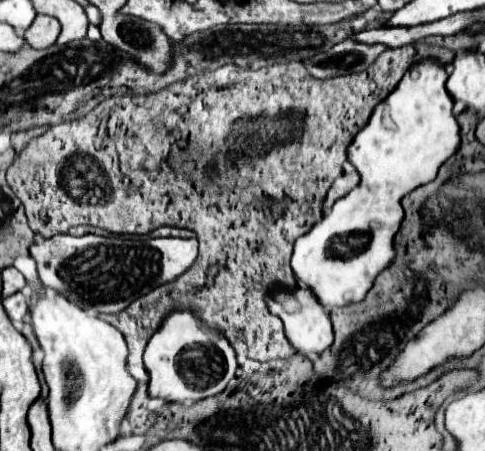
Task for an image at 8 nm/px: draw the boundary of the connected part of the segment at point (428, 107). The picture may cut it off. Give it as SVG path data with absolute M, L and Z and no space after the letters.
M424 58L408 68L388 98L374 108L370 122L356 134L348 148L348 160L362 178L358 188L336 200L336 204L322 216L322 220L314 224L308 234L296 240L292 270L300 282L308 284L308 288L320 296L320 304L324 304L324 308L332 310L336 306L364 300L366 292L372 288L372 280L376 280L376 276L392 262L392 240L404 218L404 210L400 206L402 196L434 180L438 168L460 148L460 126L452 112L454 100L446 90L446 78L448 72L444 64L432 58Z

